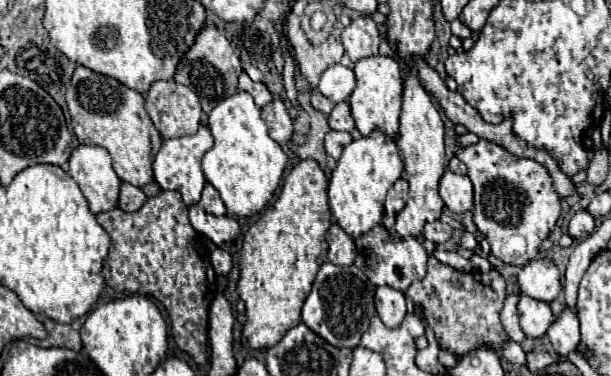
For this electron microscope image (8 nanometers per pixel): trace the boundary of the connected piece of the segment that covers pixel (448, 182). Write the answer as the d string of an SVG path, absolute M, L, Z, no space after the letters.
M446 169L440 179L438 193L452 213L464 213L472 209L472 183L466 175L456 175Z

